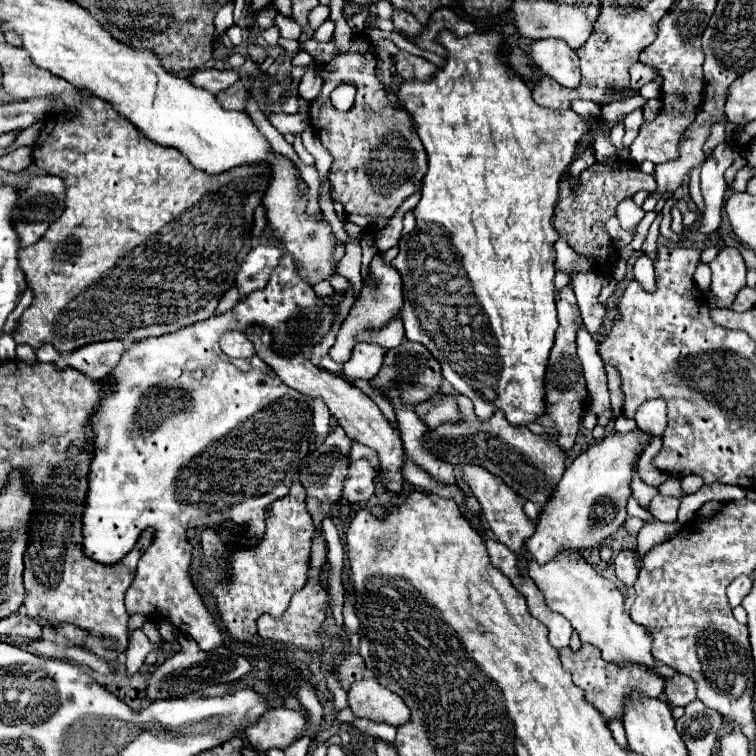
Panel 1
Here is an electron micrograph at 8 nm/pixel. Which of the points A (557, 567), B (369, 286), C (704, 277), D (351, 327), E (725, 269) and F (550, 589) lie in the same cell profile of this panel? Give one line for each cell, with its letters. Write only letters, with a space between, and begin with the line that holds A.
A F
B D
C
E

